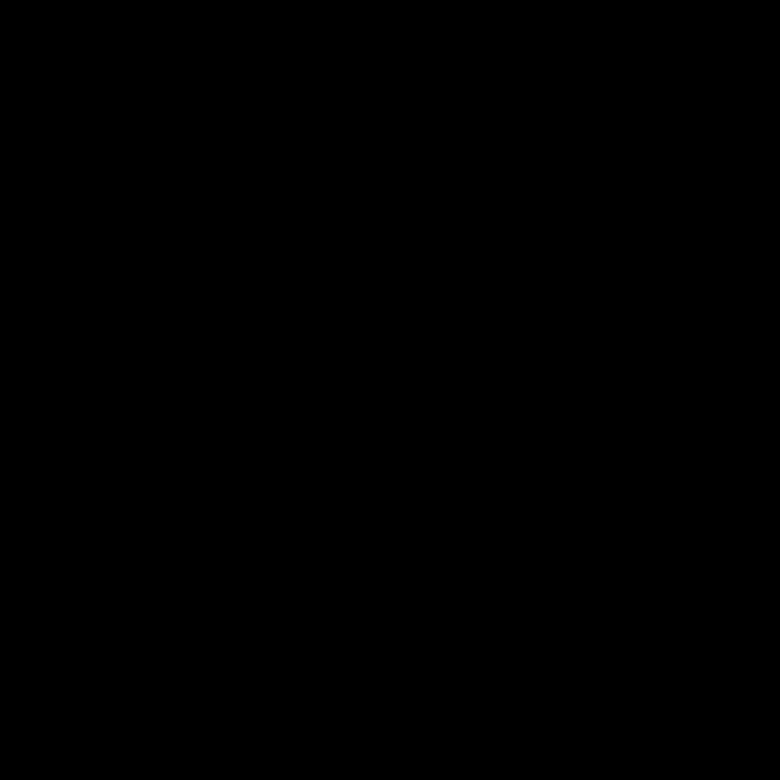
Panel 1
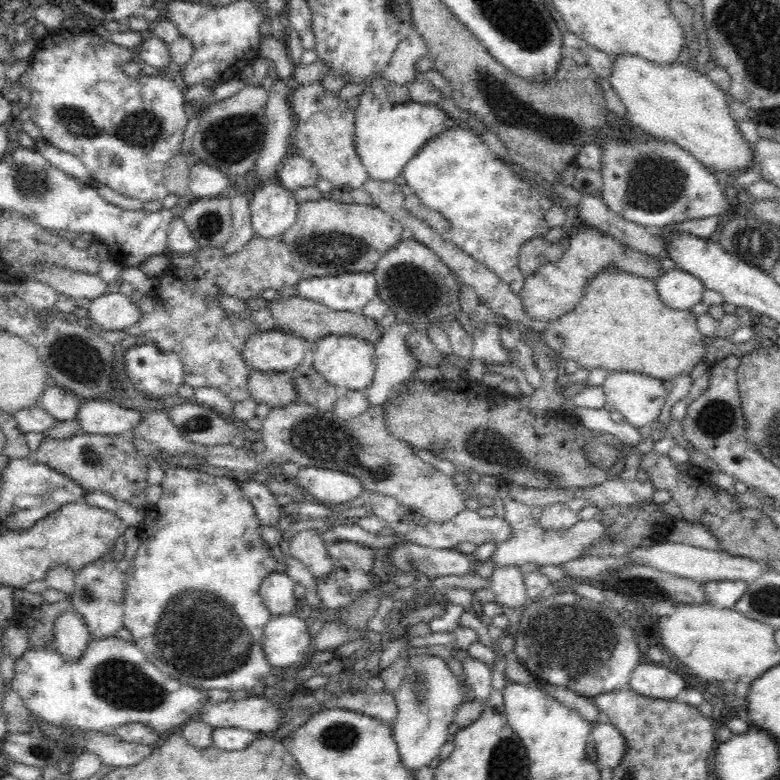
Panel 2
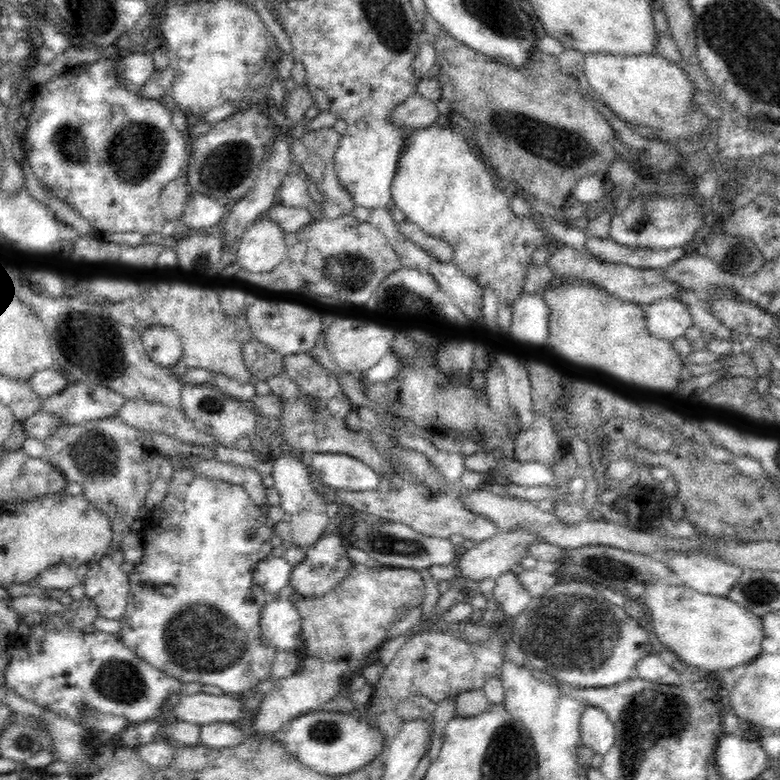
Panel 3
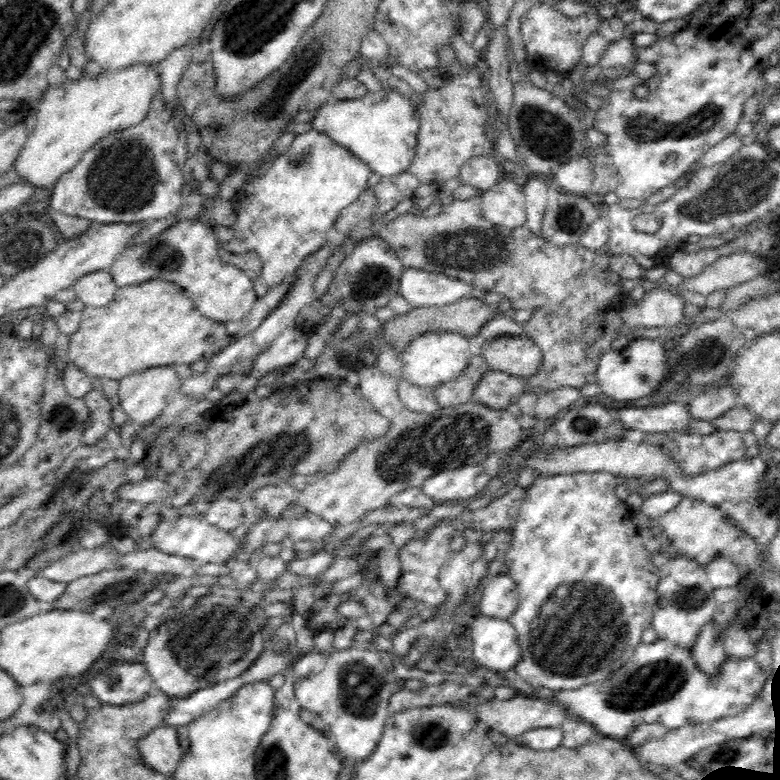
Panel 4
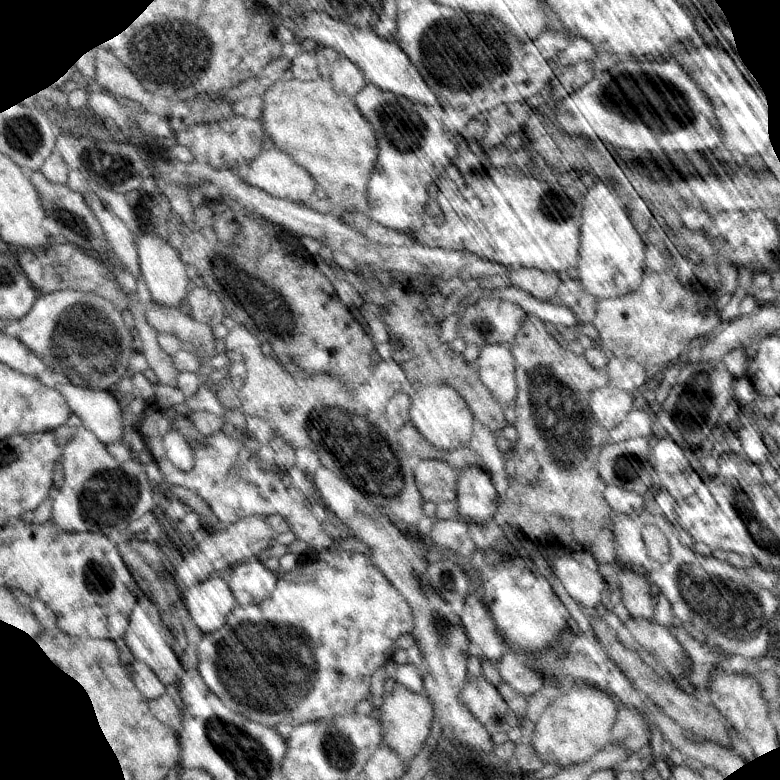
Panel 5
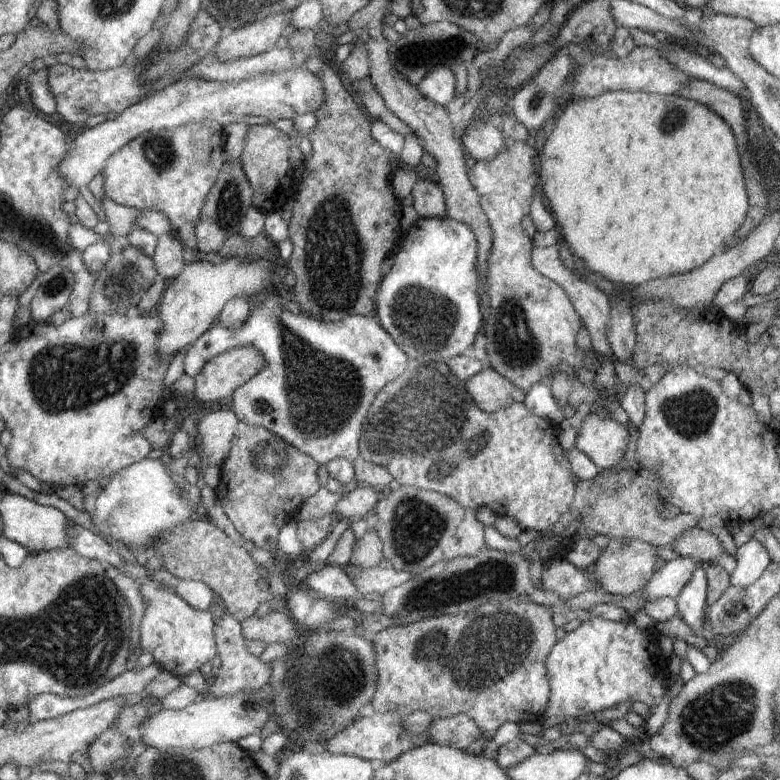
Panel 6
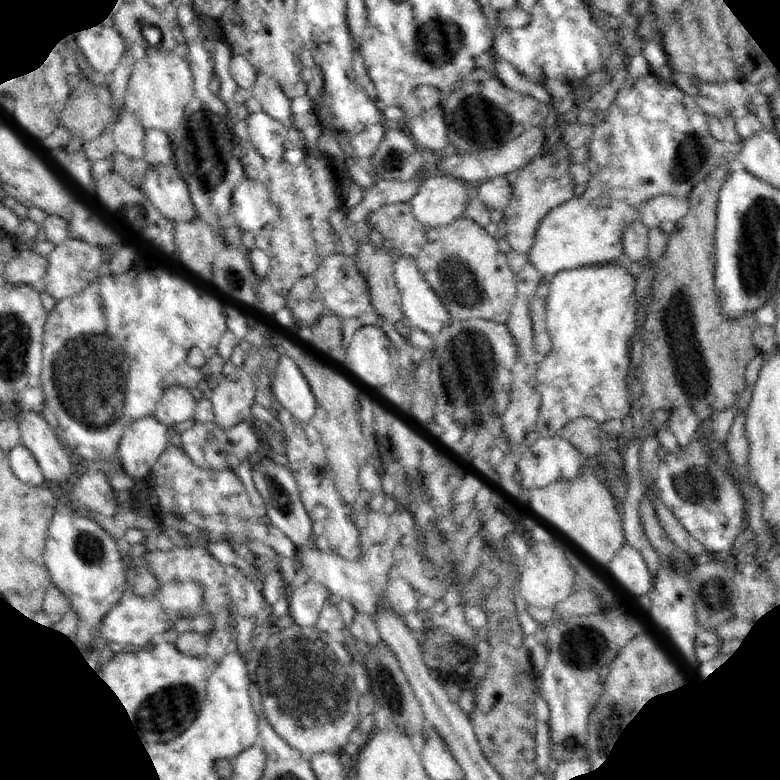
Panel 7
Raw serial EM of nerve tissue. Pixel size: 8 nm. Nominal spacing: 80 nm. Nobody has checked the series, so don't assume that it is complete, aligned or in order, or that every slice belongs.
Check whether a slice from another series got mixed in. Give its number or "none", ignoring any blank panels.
6

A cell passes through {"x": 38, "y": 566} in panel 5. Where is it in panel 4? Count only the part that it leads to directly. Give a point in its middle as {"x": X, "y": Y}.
{"x": 435, "y": 749}

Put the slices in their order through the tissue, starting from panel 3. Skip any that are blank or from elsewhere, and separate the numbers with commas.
3, 7, 2, 4, 5

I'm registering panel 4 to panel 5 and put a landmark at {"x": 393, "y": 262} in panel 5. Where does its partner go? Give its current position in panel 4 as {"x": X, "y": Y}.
{"x": 277, "y": 328}

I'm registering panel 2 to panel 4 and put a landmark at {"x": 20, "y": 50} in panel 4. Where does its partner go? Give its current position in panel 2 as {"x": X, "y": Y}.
{"x": 759, "y": 50}

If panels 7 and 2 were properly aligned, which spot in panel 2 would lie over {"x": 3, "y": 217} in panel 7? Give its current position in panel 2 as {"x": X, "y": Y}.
{"x": 20, "y": 612}

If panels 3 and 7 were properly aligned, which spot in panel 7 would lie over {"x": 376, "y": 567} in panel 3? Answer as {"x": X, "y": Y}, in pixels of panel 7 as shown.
{"x": 243, "y": 479}

